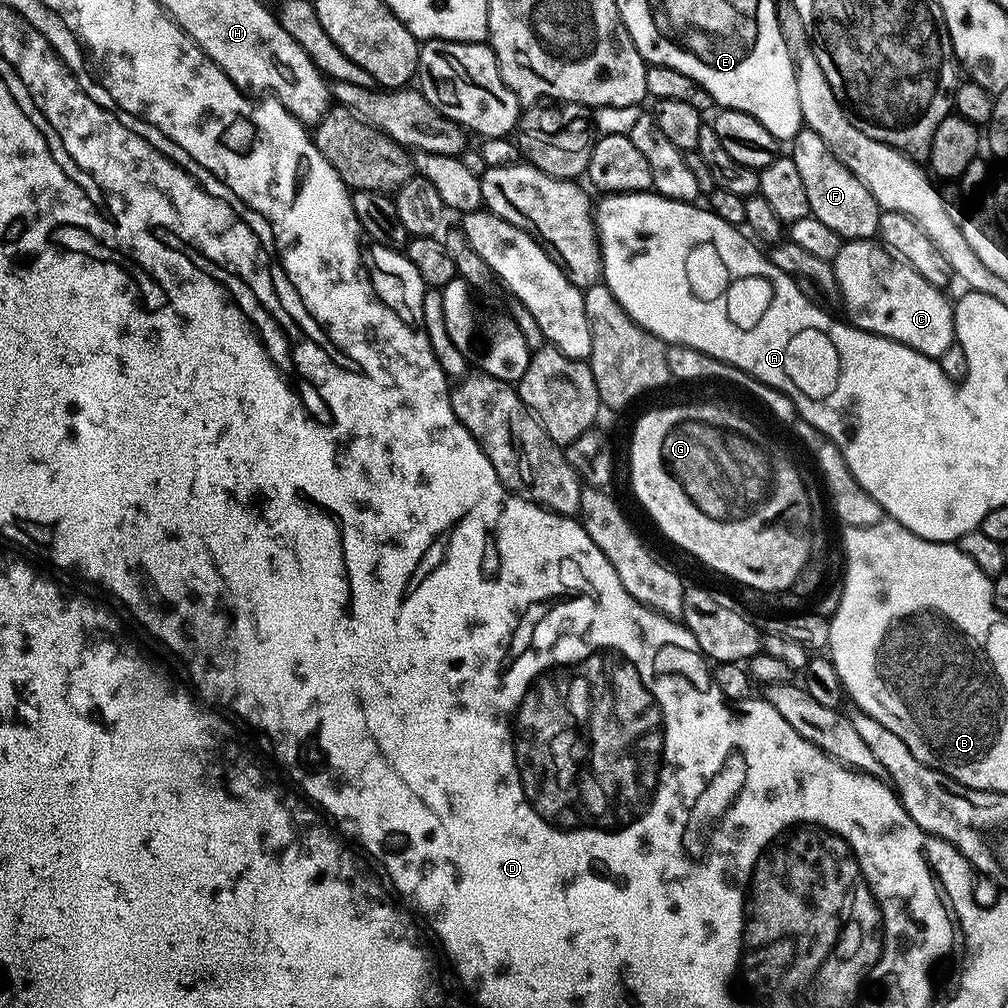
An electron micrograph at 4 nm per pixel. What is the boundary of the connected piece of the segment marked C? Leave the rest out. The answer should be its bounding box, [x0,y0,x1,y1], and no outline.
[834,239,958,358]

